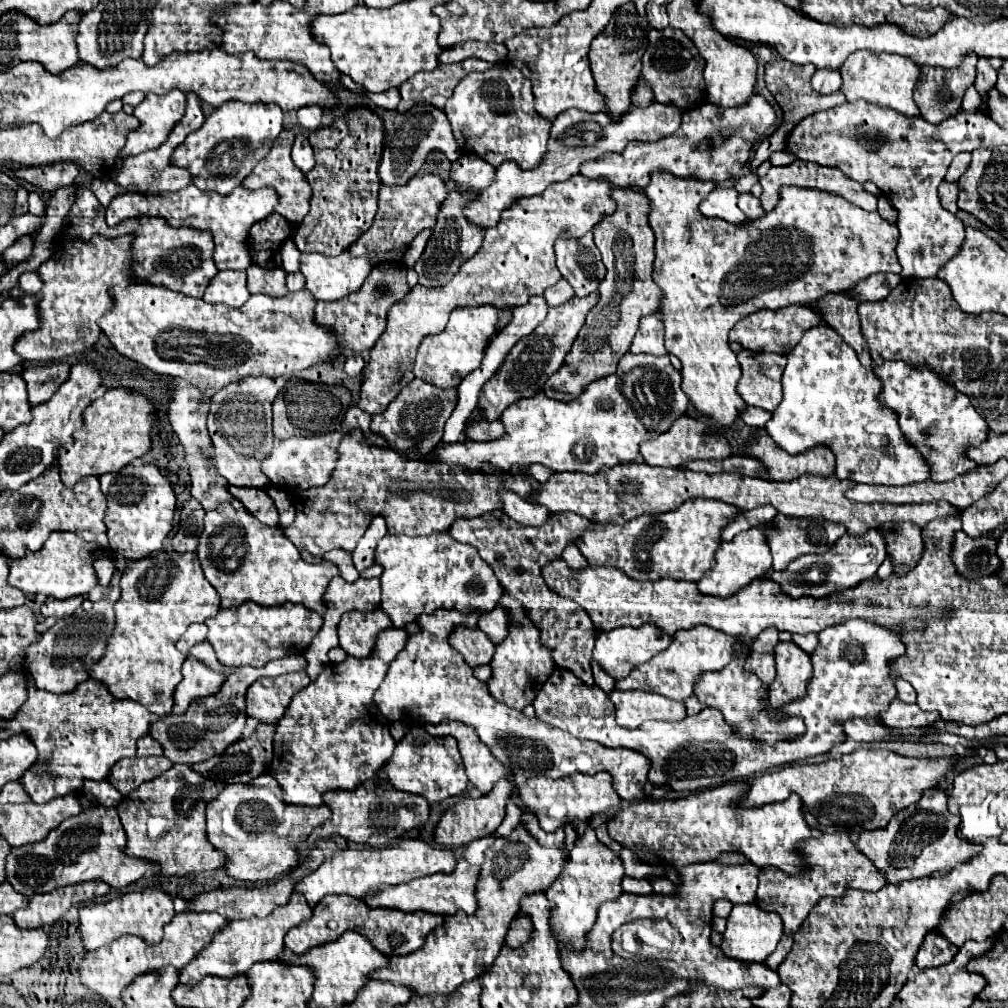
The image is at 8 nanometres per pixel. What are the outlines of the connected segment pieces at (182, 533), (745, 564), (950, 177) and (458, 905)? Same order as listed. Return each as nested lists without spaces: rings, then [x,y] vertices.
[[[189,499],[183,509],[181,509],[181,521],[179,521],[179,529],[175,533],[175,537],[171,539],[171,545],[175,551],[185,553],[185,551],[195,551],[199,537],[203,533],[203,517],[205,511],[199,505],[197,499]]]
[[[753,527],[735,537],[731,543],[721,543],[715,553],[715,565],[697,581],[697,589],[703,595],[717,595],[717,597],[731,597],[741,587],[749,585],[751,581],[763,577],[771,569],[771,553],[765,539],[763,527]]]
[[[959,153],[955,159],[953,159],[953,163],[949,165],[949,171],[947,171],[947,175],[945,175],[945,181],[947,181],[947,183],[955,183],[955,181],[967,171],[967,167],[969,167],[970,163],[970,153]]]
[[[459,859],[457,867],[451,873],[435,873],[391,887],[383,885],[383,889],[375,893],[375,897],[361,897],[361,901],[367,907],[391,907],[399,911],[429,911],[439,915],[455,915],[457,911],[465,911],[471,915],[477,909],[477,899],[475,899],[477,875],[479,875],[477,865],[469,865],[465,859]]]

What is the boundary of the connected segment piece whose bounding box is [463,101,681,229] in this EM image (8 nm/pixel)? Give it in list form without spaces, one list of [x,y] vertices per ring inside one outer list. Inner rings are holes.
[[[657,101],[645,109],[631,107],[627,113],[623,113],[623,117],[619,117],[619,121],[611,121],[609,113],[585,113],[579,109],[567,109],[553,121],[551,141],[547,145],[543,161],[531,171],[519,169],[515,161],[505,161],[503,165],[499,165],[495,171],[495,181],[487,189],[483,189],[475,201],[463,207],[463,215],[467,217],[467,221],[481,229],[495,227],[499,223],[501,211],[507,209],[511,203],[523,197],[539,195],[547,189],[547,185],[555,181],[567,181],[569,177],[579,173],[581,163],[595,161],[603,153],[621,153],[631,141],[655,141],[659,137],[667,137],[675,133],[679,125],[681,109],[673,105],[661,105]]]

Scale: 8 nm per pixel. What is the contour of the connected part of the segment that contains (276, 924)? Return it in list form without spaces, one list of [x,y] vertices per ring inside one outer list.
[[[293,893],[287,905],[273,909],[273,913],[265,919],[251,917],[241,921],[229,921],[227,929],[219,929],[219,933],[215,933],[215,937],[211,939],[211,945],[203,949],[203,953],[197,953],[195,961],[187,963],[179,971],[179,983],[195,983],[207,975],[231,979],[237,975],[247,975],[251,965],[257,961],[275,961],[275,957],[283,951],[283,937],[287,935],[287,931],[309,917],[311,907],[307,905],[305,897],[301,893]]]

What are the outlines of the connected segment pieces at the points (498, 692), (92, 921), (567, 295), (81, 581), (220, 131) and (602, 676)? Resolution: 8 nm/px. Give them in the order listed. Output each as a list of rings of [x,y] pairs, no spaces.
[[[505,593],[501,597],[501,603],[511,609],[511,629],[509,629],[507,639],[501,645],[497,645],[495,655],[489,663],[493,669],[493,675],[487,681],[487,687],[489,687],[491,697],[497,697],[499,703],[505,703],[505,705],[521,711],[523,707],[533,703],[535,693],[539,693],[543,681],[547,681],[547,677],[553,673],[555,665],[551,661],[551,651],[545,649],[539,641],[539,629],[529,621],[529,617],[521,609],[519,601],[515,601],[513,597],[509,597]]]
[[[143,889],[143,891],[135,891],[123,897],[111,899],[107,903],[89,903],[81,907],[79,909],[79,935],[87,951],[109,945],[121,935],[143,937],[143,941],[151,945],[163,939],[163,927],[173,919],[173,915],[175,915],[173,901],[167,893],[161,893],[157,889]]]
[[[561,279],[557,285],[553,285],[551,289],[545,291],[545,299],[547,299],[547,303],[549,303],[551,307],[561,305],[561,303],[569,301],[571,297],[573,297],[573,289],[571,289],[571,285],[569,285],[565,279]]]
[[[55,531],[45,541],[43,549],[37,553],[27,553],[23,559],[15,559],[9,565],[9,583],[11,587],[23,593],[43,593],[55,599],[69,599],[75,595],[85,595],[97,585],[97,575],[93,569],[93,551],[91,547],[79,539],[75,533]]]
[[[229,101],[219,109],[213,109],[203,123],[203,129],[191,133],[179,149],[171,155],[171,161],[181,169],[187,169],[191,177],[195,177],[195,185],[201,191],[215,193],[231,193],[235,187],[243,183],[243,179],[251,173],[251,169],[269,153],[275,137],[283,129],[283,111],[279,105],[247,105],[241,101]]]
[[[591,661],[593,667],[593,677],[595,677],[595,685],[599,685],[605,693],[611,693],[611,689],[615,689],[615,679],[603,671],[603,667],[599,665],[599,661]]]

